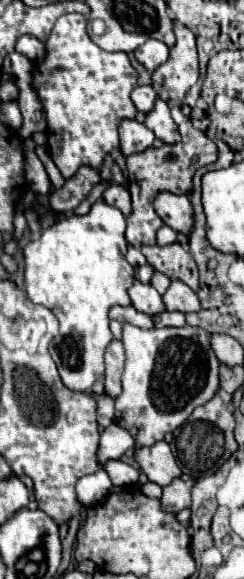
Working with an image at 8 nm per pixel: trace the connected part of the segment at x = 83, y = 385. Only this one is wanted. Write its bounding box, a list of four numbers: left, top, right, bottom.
[24,202,136,392]

